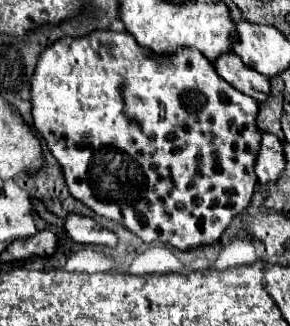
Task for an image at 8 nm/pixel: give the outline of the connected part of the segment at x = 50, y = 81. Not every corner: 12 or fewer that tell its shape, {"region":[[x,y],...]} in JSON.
{"region":[[46,48],[34,126],[146,244],[220,240],[260,104],[192,48]]}

